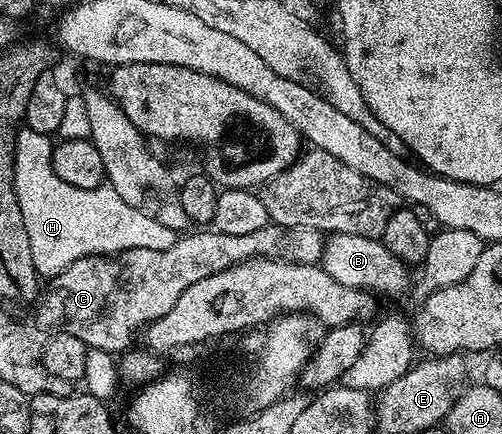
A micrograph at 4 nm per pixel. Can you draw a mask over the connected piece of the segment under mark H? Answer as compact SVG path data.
M27 127L21 128L16 134L16 194L18 195L18 207L22 207L22 220L26 222L26 231L30 235L30 251L34 255L34 267L41 278L51 279L56 277L62 271L66 271L66 267L70 267L70 263L74 263L83 257L95 257L97 255L119 255L127 249L137 249L138 247L150 247L151 249L165 249L175 243L178 233L177 230L170 227L162 227L162 223L158 223L158 219L142 215L142 211L138 211L134 207L130 207L126 203L126 199L122 199L122 195L118 195L118 191L114 191L110 187L101 187L99 189L83 189L82 187L70 187L70 183L62 183L62 179L58 179L58 175L52 166L52 147L54 141L47 133L39 133Z

